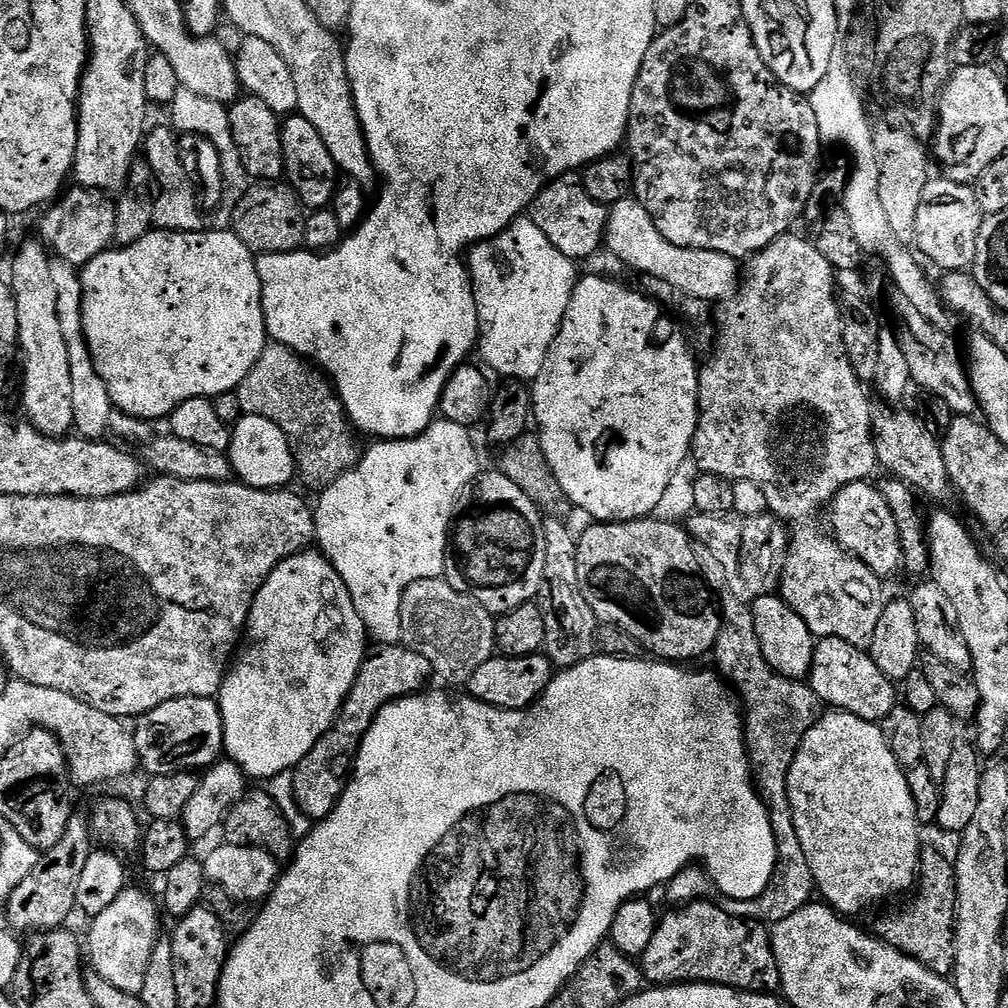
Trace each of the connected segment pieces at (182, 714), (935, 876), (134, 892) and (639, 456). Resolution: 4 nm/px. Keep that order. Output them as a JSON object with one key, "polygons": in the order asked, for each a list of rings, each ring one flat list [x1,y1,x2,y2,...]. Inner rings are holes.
{"polygons":[[[183,696,162,702,135,721,136,759,149,777,207,770,224,752,224,723,220,705,210,696]],[[923,849,918,891,912,898,908,912,898,913,889,922,888,933,883,933,882,939,899,952,913,956,934,974,951,977,956,967,956,865,949,857,947,860,938,849]],[[132,886,125,887,118,898,114,898,114,902,102,910,102,914,91,917,92,929,88,932,88,944,86,940,86,956,92,959,91,967,94,971,106,978,106,982,114,982,118,990,139,994,156,942,162,936,160,916,162,912,157,901,155,904,146,893]],[[588,276,577,279,576,289,570,298,570,306,566,306,566,314,562,318,562,326,550,346,544,359,542,370,537,374,530,388,534,424,540,427,538,439,546,454,546,462,550,462,550,470,554,470,554,478,558,478,562,490,570,498,570,502,586,515,592,516,596,522,611,522,614,520,642,520,653,515,652,512,664,500,680,463,689,459,692,450,692,439,700,421,700,399,698,386,698,360,692,357,692,348,688,345,689,337,685,329,650,296,643,291,627,288,616,280,607,280,604,276]]]}

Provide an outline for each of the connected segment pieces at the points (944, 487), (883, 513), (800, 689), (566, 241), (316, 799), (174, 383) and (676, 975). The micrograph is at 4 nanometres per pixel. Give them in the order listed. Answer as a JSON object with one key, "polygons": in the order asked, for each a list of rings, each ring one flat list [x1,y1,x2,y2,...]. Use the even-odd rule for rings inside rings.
{"polygons":[[[877,411,873,415,872,444,876,448,877,465,917,493,925,492,932,500,953,499,952,479,946,470,944,450,937,433,919,416,908,412]],[[859,480,843,488,832,499,826,512,827,516,832,523,832,532,836,535,835,543,858,557,874,575,887,578,894,575,896,571,898,573,901,571,904,555,898,522,875,483,872,485,872,482]],[[725,591,723,595,720,629,714,649,715,667,729,685,735,688,736,684,738,696,740,691,743,711,752,716,752,740,784,740,784,736,788,736,788,740,792,740,792,748,797,751,799,744,796,740,802,742,818,719,817,705,809,695,809,685,804,680,788,680,768,665,754,630,751,607,734,598,732,592]],[[579,175,560,176,557,180,548,181,548,185,532,200,530,219,566,258,581,262,587,256,595,254,606,240,608,231,609,209,605,205,594,202,590,194,586,194,583,179]],[[403,643,376,644,365,651,354,686,345,698,336,720,328,727,326,734,318,738,314,750,310,750,310,754,306,754,306,758,302,758,302,762,294,769,294,794,297,804,311,820,324,820,340,801,356,763,362,738,366,730,370,730,376,715,390,702,425,691,429,687,428,679,433,679,433,676,430,662,426,662,422,654]],[[153,230,145,234,138,242,113,246,107,252,95,256,89,264,83,265,80,272,82,282,82,322,84,333,90,346,90,354,94,358,94,366,106,382,106,390,110,394,113,405,119,411,130,414,139,420,157,422,163,418,171,417,172,411,182,402,190,398,207,396,215,398,227,392,235,392,236,387,254,370,254,362,262,358,262,350,270,343,268,327,264,321,262,310,262,286,256,269,257,257,239,240,235,232,166,232]],[[707,898,693,900,691,904,673,907,659,917,654,938,650,946,638,957,640,971,645,981,652,986,670,984,721,984,741,992,763,992,776,994,781,991,780,971,772,949,772,934,769,925,753,919,744,919,738,915,711,904]]]}

